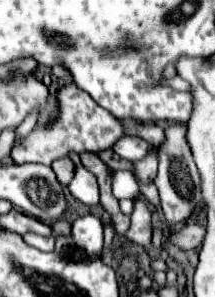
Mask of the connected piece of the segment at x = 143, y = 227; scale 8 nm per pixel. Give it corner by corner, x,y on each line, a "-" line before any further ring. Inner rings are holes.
145,199
135,201
135,211
131,215
131,227
123,235
123,239
141,245
151,259
159,259
161,249
155,249
151,245
151,209

